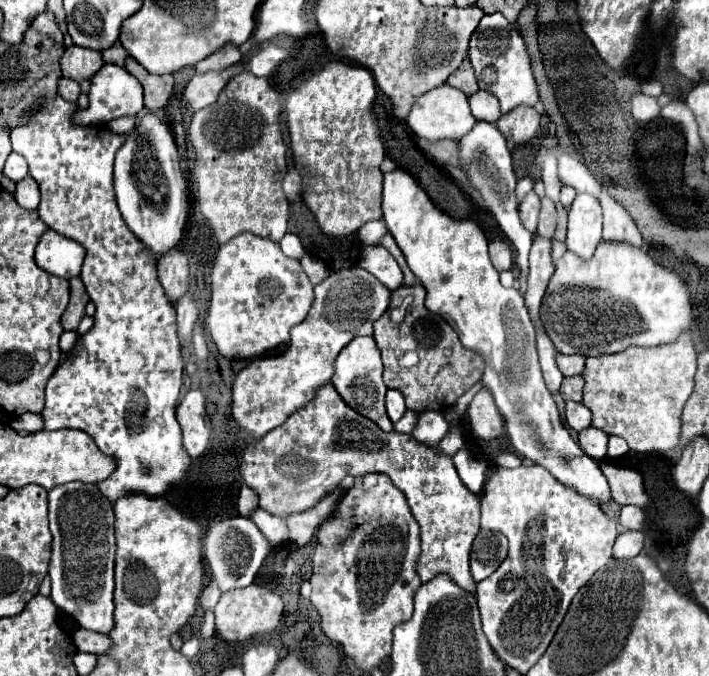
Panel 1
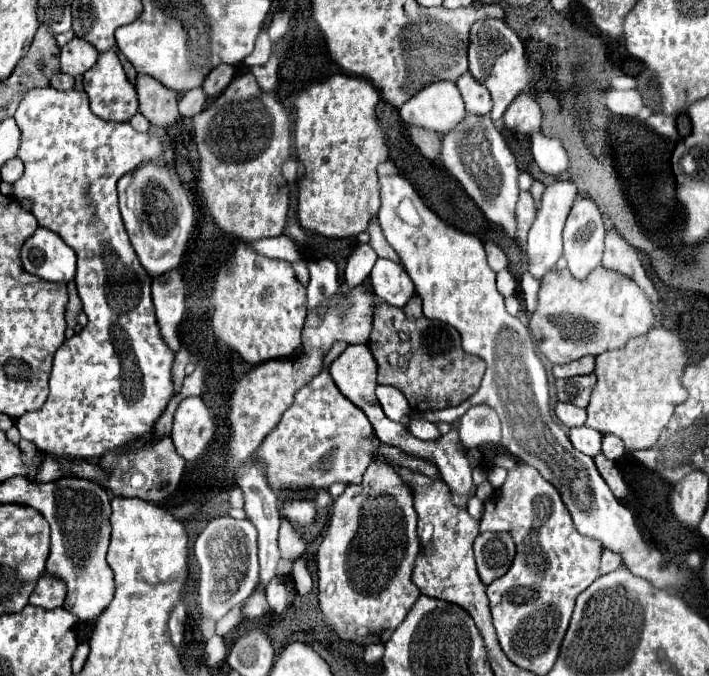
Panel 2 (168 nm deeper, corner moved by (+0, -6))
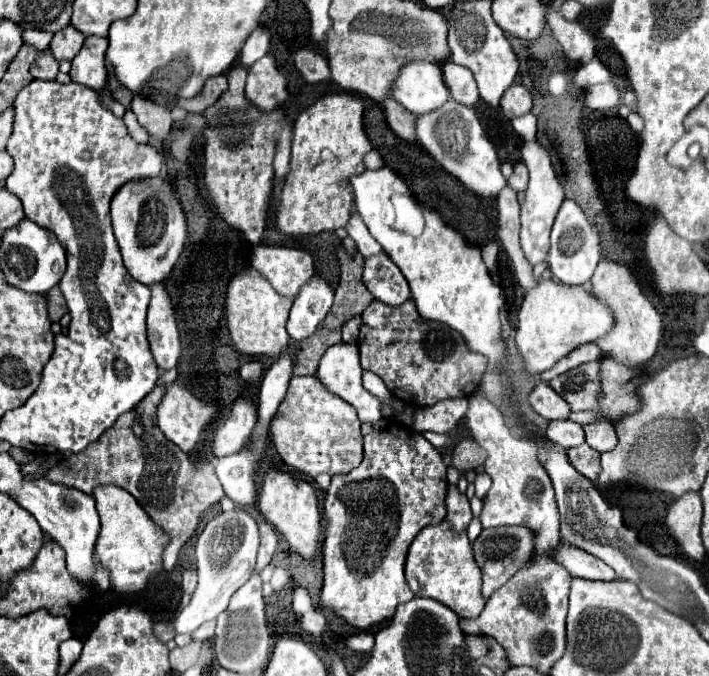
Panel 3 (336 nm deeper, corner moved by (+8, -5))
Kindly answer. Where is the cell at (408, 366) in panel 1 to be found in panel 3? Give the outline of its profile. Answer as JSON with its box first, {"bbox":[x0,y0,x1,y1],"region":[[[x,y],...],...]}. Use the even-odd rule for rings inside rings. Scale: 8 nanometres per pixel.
{"bbox":[358,300,486,408],"region":[[[378,300],[370,302],[362,312],[358,348],[362,368],[378,374],[392,396],[412,408],[434,406],[446,398],[470,396],[486,370],[486,358],[470,352],[458,332],[446,324],[422,320],[414,300],[406,300],[400,306],[386,306]]]}

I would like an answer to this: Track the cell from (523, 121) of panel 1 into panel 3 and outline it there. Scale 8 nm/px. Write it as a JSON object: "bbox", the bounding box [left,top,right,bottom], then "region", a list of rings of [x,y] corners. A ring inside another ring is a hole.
{"bbox":[500,84,532,120],"region":[[[512,84],[504,92],[504,96],[500,100],[500,108],[502,108],[502,112],[504,112],[504,116],[508,120],[514,120],[514,118],[524,116],[524,114],[530,112],[530,108],[532,108],[532,96],[530,96],[530,92],[524,86]]]}

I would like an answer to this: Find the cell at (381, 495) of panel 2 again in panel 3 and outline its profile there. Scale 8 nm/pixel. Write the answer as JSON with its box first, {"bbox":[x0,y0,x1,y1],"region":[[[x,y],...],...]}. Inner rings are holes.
{"bbox":[320,418,446,630],"region":[[[382,418],[378,424],[362,424],[364,436],[364,460],[346,476],[332,476],[332,484],[324,500],[324,584],[320,592],[320,604],[332,608],[336,616],[344,618],[358,630],[368,630],[386,618],[394,616],[394,610],[402,602],[410,602],[414,592],[404,578],[404,560],[414,536],[422,526],[436,524],[446,518],[446,464],[440,452],[416,430],[400,426],[396,418]]]}

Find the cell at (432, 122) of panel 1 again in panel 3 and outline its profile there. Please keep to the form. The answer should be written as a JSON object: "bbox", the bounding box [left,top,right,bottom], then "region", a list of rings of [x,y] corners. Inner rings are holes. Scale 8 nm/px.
{"bbox":[392,62,450,116],"region":[[[410,62],[402,68],[398,80],[394,82],[392,98],[414,116],[422,116],[444,106],[450,92],[438,64]]]}

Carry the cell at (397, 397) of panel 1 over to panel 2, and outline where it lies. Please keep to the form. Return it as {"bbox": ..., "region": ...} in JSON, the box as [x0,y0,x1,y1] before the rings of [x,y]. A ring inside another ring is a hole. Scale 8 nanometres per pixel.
{"bbox":[376,385,410,423],"region":[[[378,385],[376,397],[378,397],[384,413],[388,415],[388,419],[402,421],[402,423],[406,421],[406,417],[410,413],[410,405],[408,405],[408,401],[400,389],[388,387],[388,385]]]}

